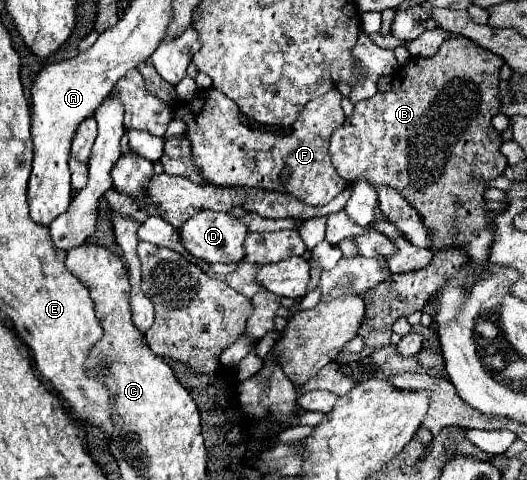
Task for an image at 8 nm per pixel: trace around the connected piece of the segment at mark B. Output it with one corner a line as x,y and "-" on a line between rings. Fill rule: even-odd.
453,37
453,39
447,39
445,43
441,43
439,51
433,55
433,57
425,57
425,59
411,59
407,65
399,67
395,73
393,73
393,81
391,81
391,89
387,93
377,93
369,99
363,99
355,105
351,117
345,119
345,123
333,131
331,135
331,147
329,147
329,153
331,153
331,161
337,169
337,173
347,181
347,183
353,183
355,179
367,179
371,185
389,185
393,187
395,191
399,191
419,213
421,217
425,219
425,227
429,227
433,231
433,247
431,251
439,251
441,247
449,245
449,243
457,243
457,247
465,249
469,253
469,259
473,263
479,265
479,269
483,267
485,259
489,259
489,249
491,249
491,243
493,243
493,235
495,235
495,223
493,219
489,217
489,209
487,209
487,199
485,199
485,191
489,189
489,181
497,179
503,175
505,167
507,167
507,159
505,155
501,153
501,145
503,145
503,139
501,139
501,133
491,125
491,119
499,113
499,107
501,107
501,101
499,101
499,69
503,65
503,59
499,63
499,55
491,53
491,51
485,51
483,47
477,47
473,45
471,41
467,41
465,37

